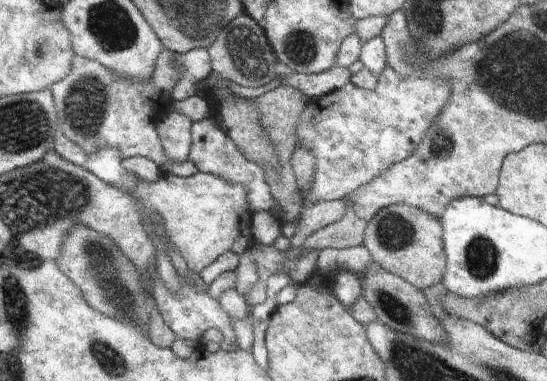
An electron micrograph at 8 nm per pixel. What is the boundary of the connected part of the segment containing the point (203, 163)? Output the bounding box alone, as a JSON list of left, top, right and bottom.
[187,118,279,215]

